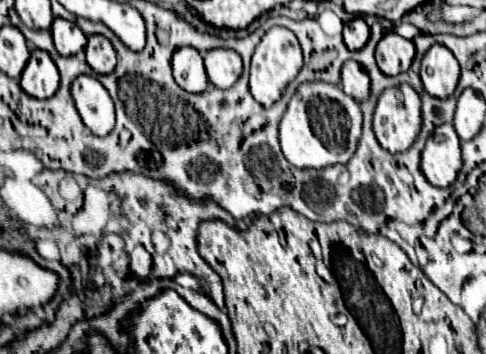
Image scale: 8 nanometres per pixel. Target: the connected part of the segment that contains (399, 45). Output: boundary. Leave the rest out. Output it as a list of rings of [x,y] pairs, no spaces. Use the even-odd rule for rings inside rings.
[[[388,33],[378,41],[376,63],[382,73],[398,75],[406,71],[414,61],[414,43],[400,37],[398,33]]]

